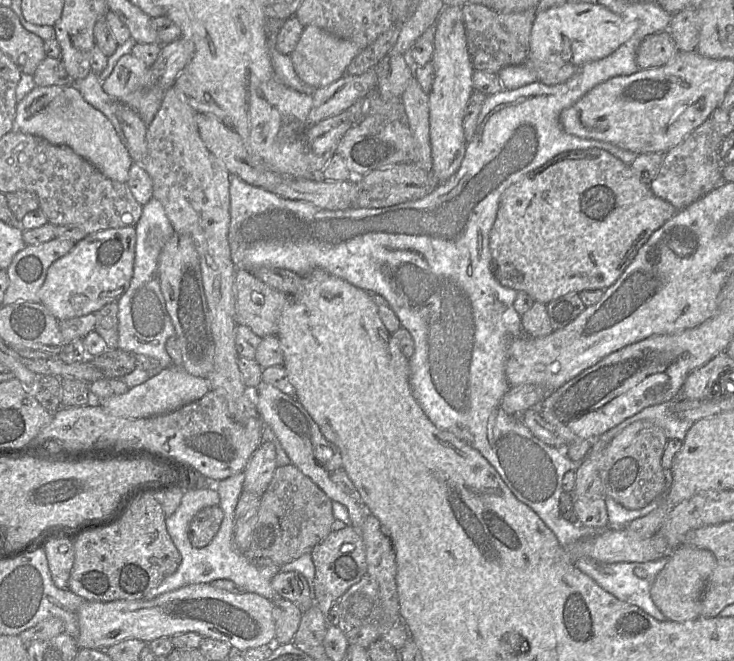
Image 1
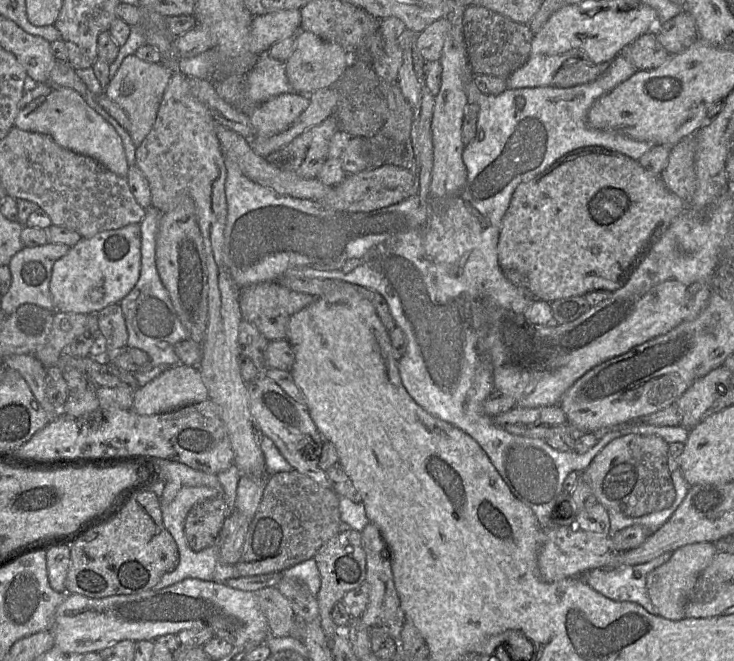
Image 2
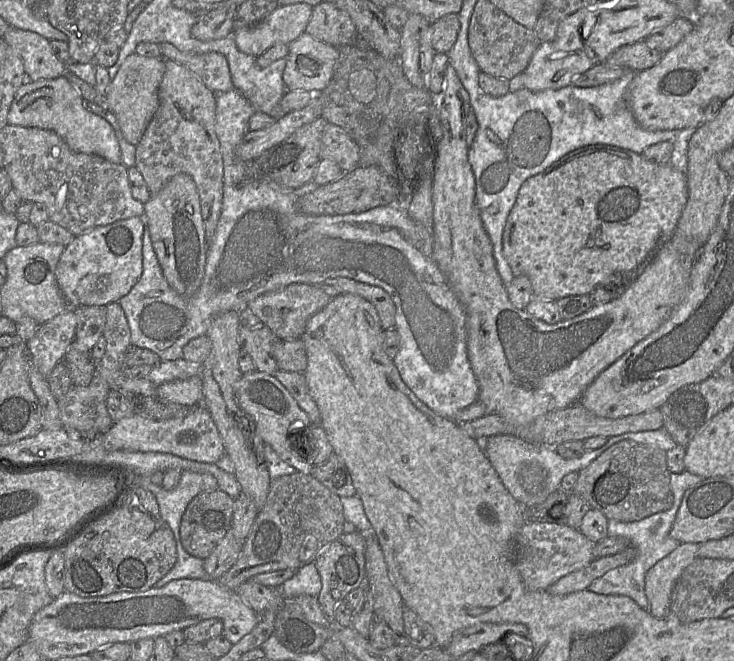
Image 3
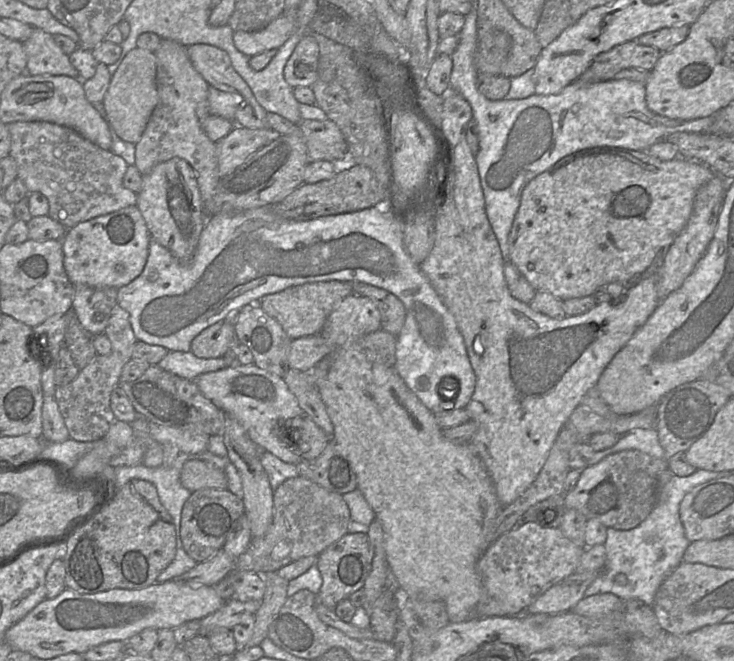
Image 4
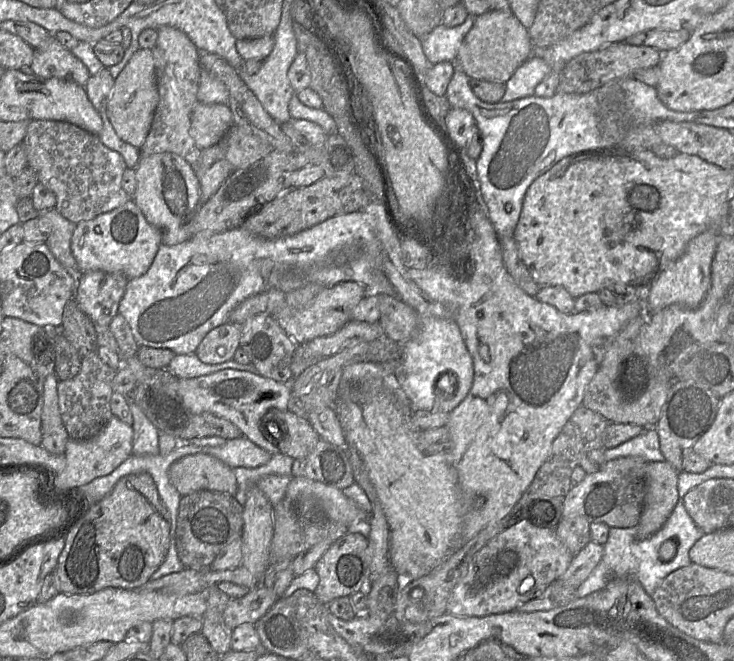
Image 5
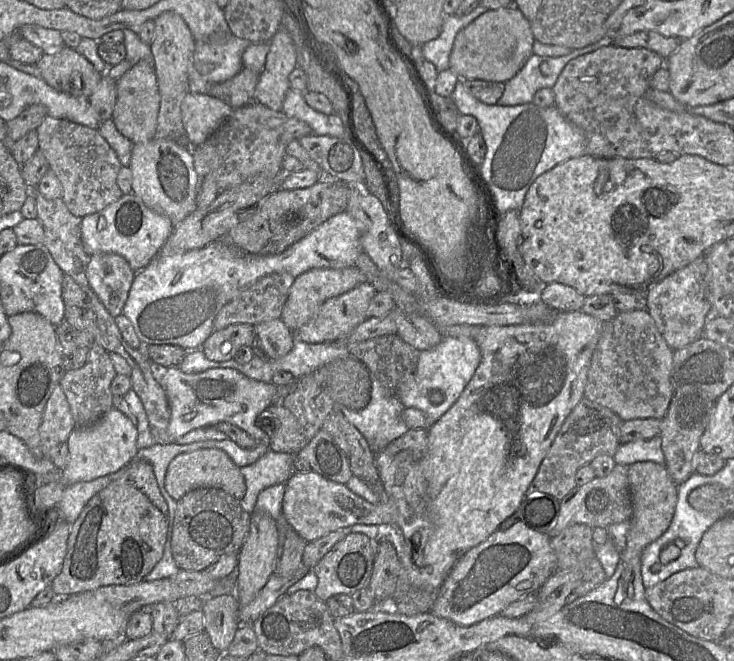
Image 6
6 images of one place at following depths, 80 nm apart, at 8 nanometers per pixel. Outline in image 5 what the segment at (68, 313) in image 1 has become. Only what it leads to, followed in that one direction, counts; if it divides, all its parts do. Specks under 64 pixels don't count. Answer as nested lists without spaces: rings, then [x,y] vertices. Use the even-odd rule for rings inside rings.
[[[132,197],[120,207],[77,223],[71,238],[71,252],[82,273],[100,270],[119,273],[130,280],[146,273],[161,244],[160,231],[147,222]]]

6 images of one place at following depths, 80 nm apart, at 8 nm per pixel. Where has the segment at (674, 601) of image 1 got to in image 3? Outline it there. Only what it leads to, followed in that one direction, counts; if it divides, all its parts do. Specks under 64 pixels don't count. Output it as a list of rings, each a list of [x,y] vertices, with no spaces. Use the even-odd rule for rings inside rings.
[[[697,543],[680,544],[647,572],[645,592],[654,617],[667,619],[671,616],[674,587],[683,571],[698,558],[698,548]]]

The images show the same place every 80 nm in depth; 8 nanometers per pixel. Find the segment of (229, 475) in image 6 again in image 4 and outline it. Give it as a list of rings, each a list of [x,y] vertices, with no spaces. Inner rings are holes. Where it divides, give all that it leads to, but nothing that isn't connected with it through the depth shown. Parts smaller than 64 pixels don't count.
[[[188,460],[184,463],[180,482],[191,493],[204,488],[227,489],[228,487],[224,470],[200,460]]]

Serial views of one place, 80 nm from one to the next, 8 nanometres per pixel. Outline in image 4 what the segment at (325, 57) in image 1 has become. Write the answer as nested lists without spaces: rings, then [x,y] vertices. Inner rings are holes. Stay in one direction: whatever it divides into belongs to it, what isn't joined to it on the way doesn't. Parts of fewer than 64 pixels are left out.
[[[306,34],[296,45],[284,67],[284,78],[292,87],[311,87],[318,78],[319,46]]]

